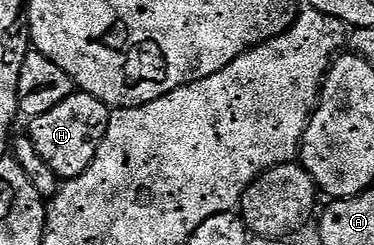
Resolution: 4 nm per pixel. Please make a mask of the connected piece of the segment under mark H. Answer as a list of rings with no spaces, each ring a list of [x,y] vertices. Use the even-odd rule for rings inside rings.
[[[73,92],[69,98],[62,100],[62,104],[58,104],[58,108],[50,108],[50,112],[31,119],[30,137],[34,148],[38,148],[38,156],[42,156],[42,160],[54,168],[57,178],[76,178],[90,168],[106,136],[109,113],[110,107],[94,95]]]

